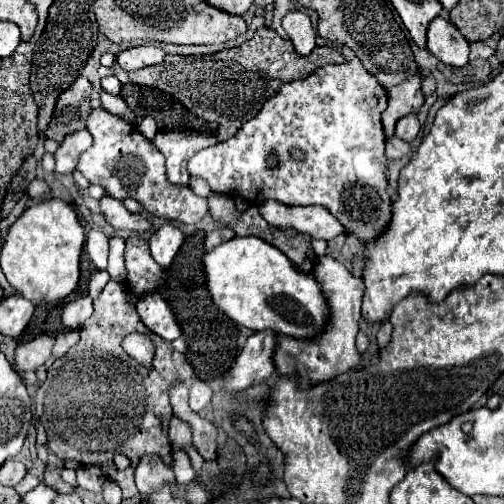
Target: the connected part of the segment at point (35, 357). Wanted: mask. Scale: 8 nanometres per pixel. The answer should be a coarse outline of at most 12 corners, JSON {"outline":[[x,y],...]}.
{"outline":[[40,334],[16,348],[16,368],[36,370],[52,356],[56,336]]}

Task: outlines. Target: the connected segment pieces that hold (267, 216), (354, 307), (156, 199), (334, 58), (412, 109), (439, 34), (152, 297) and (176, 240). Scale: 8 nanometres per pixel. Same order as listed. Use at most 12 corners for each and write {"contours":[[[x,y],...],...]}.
{"contours":[[[266,200],[262,218],[326,242],[344,234],[322,206]],[[332,256],[314,268],[330,316],[280,336],[276,372],[302,384],[356,368],[364,282]],[[100,108],[80,156],[90,184],[196,224],[206,198],[166,180],[164,156]],[[272,28],[130,72],[232,138],[282,84],[348,58]],[[414,74],[388,90],[382,114],[386,138],[402,116],[424,104],[422,76]],[[442,16],[428,26],[428,50],[444,64],[466,66],[468,42]],[[160,294],[144,296],[138,306],[142,324],[164,340],[182,330]],[[170,222],[148,240],[154,262],[166,270],[182,232]]]}

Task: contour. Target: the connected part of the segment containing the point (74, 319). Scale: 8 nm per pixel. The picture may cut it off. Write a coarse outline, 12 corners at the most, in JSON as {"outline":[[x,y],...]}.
{"outline":[[90,296],[66,304],[62,324],[78,330],[94,312]]}

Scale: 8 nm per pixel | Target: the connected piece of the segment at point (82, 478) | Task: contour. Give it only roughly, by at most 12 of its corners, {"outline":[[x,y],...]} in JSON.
{"outline":[[82,464],[76,470],[78,486],[94,494],[106,482],[98,466]]}

